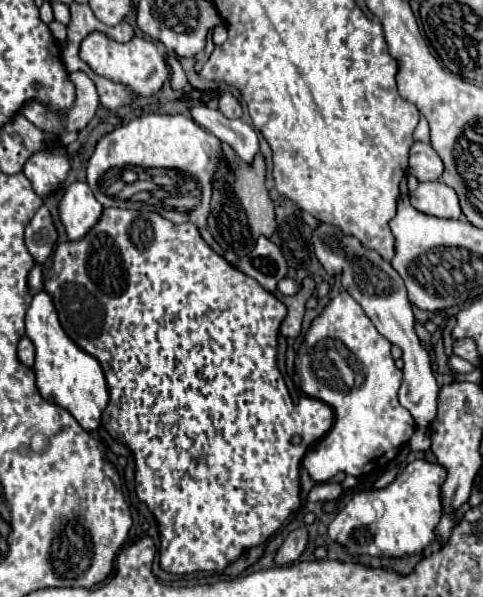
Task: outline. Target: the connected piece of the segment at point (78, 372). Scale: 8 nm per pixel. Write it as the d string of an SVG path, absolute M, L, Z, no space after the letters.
M40 291L34 295L32 305L26 313L26 335L34 343L36 349L36 385L40 395L54 405L68 409L74 419L86 429L94 431L100 425L100 415L108 405L108 387L96 357L84 353L62 329L60 319L56 317L56 307L52 305L52 297Z

